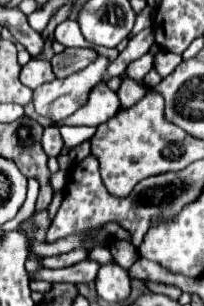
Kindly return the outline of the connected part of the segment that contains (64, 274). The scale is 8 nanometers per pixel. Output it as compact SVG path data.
M82 260L74 266L68 268L60 268L60 270L48 270L42 268L42 274L38 274L38 278L32 280L46 280L46 282L74 282L74 284L82 284L82 282L92 282L96 278L100 270L100 264L94 260Z

